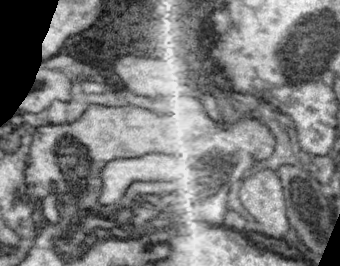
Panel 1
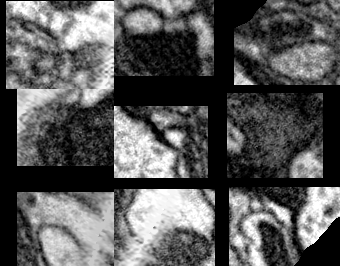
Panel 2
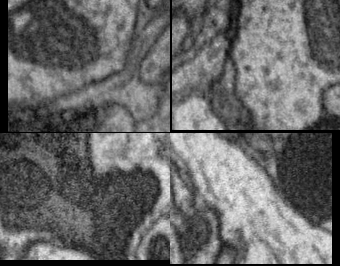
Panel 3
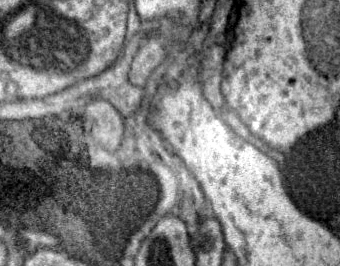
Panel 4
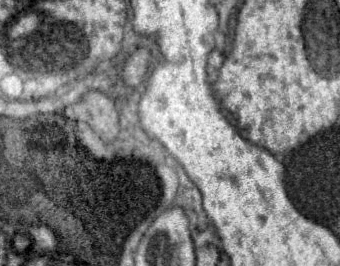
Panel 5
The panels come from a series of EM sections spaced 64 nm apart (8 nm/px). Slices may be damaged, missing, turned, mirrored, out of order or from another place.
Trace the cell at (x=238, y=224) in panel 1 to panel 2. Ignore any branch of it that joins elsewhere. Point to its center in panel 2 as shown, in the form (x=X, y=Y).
(x=160, y=121)

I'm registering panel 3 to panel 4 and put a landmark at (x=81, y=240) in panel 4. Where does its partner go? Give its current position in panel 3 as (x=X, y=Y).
(x=81, y=233)

